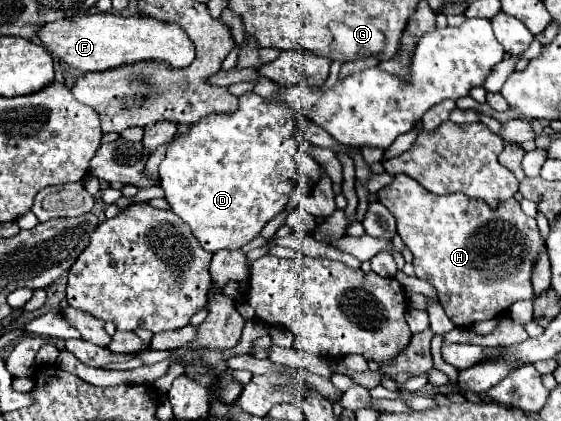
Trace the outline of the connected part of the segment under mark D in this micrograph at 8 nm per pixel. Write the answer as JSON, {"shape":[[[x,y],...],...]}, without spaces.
{"shape":[[[467,18],[460,26],[434,28],[426,32],[416,44],[406,78],[386,74],[386,70],[374,66],[346,78],[338,78],[338,82],[326,90],[320,86],[310,88],[300,84],[280,86],[276,94],[284,94],[284,98],[262,98],[256,92],[246,92],[238,98],[236,112],[210,114],[190,124],[186,134],[176,134],[166,150],[166,160],[162,160],[160,164],[160,186],[166,192],[166,200],[172,212],[192,228],[192,234],[198,238],[204,250],[238,250],[240,246],[256,238],[262,226],[276,214],[280,214],[290,198],[296,174],[294,154],[300,150],[300,140],[294,136],[294,128],[298,128],[300,116],[326,130],[340,144],[348,144],[354,148],[372,146],[386,150],[400,134],[412,130],[416,122],[422,120],[426,110],[444,100],[458,100],[462,96],[468,96],[470,88],[482,86],[490,70],[498,62],[502,62],[502,58],[504,48],[492,32],[491,21],[488,18]]]}

